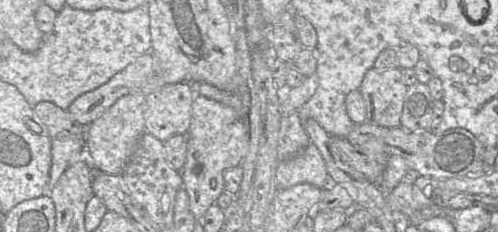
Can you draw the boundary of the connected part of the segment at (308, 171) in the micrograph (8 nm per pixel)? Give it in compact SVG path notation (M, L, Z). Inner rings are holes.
M310 144L303 152L280 162L275 173L278 189L285 189L301 183L308 183L321 189L331 186L325 161L318 148Z

